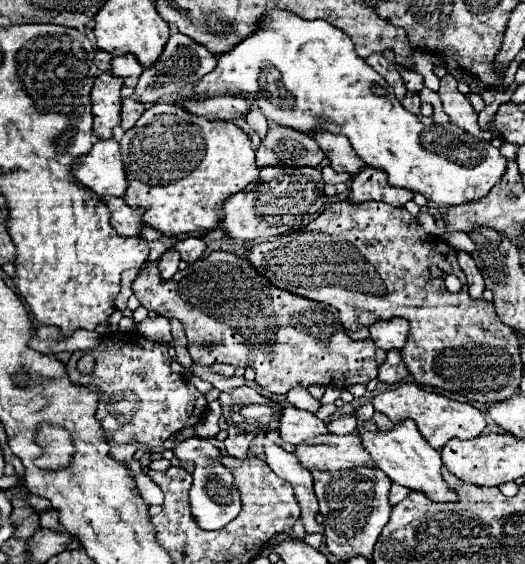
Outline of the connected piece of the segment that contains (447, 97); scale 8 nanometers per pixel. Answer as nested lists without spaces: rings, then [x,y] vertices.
[[[445,74],[441,78],[441,88],[439,88],[439,98],[443,102],[443,110],[445,114],[451,118],[451,122],[455,126],[459,126],[461,130],[465,130],[467,134],[481,138],[481,140],[491,140],[491,132],[489,130],[481,130],[477,124],[477,112],[473,110],[471,102],[467,100],[467,96],[463,96],[457,90],[457,80],[453,74]]]

